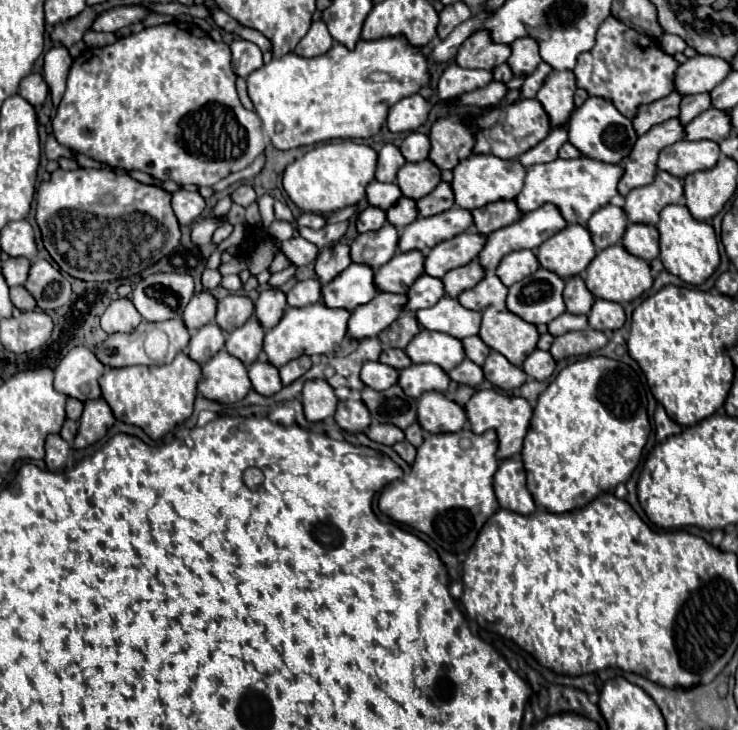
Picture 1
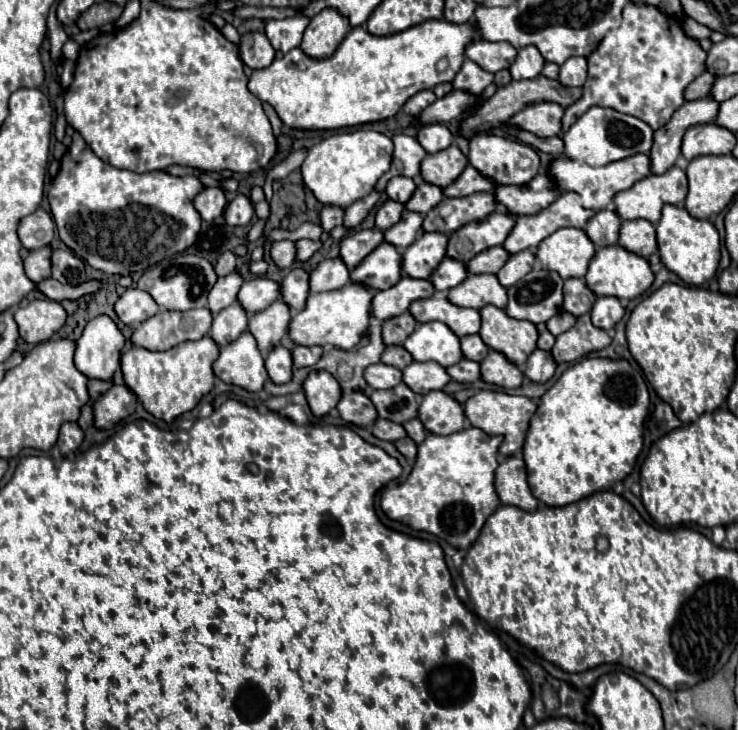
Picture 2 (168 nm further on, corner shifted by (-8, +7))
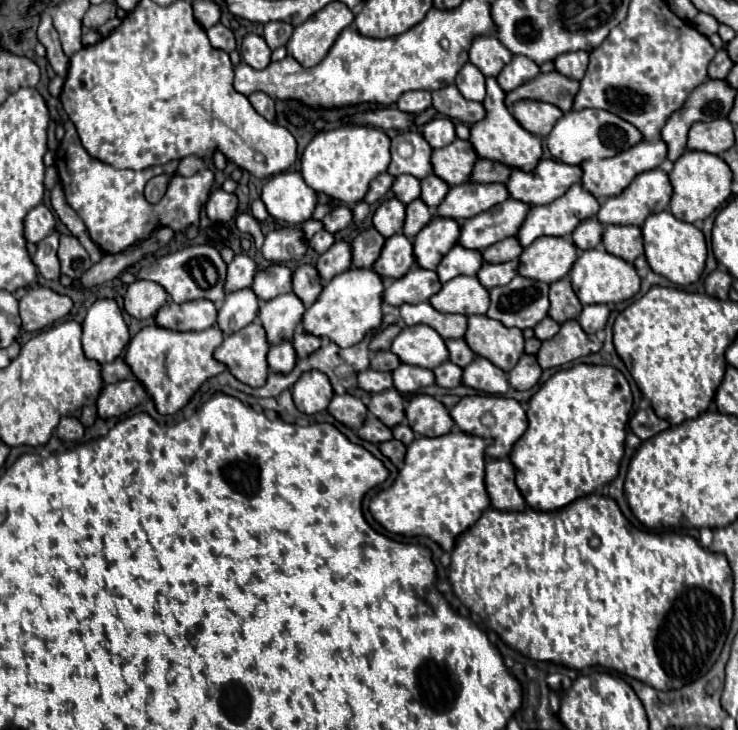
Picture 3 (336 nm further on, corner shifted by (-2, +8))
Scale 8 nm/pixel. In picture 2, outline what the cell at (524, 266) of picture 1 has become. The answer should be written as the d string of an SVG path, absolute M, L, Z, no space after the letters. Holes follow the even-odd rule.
M521 251L517 255L511 255L511 259L497 273L499 283L503 287L515 285L519 279L523 279L533 269L533 263L535 263L535 255L531 251Z

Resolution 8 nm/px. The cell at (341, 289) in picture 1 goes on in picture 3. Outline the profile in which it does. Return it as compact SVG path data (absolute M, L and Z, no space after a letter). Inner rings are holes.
M393 234L385 240L385 246L379 258L373 262L373 272L383 280L401 278L411 266L415 258L411 254L411 240L403 234Z

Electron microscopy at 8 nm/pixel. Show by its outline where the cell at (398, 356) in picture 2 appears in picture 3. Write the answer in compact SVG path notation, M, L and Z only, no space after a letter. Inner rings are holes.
M391 350L377 352L375 358L371 360L371 368L373 370L381 370L381 372L393 372L399 364L401 364L401 360Z

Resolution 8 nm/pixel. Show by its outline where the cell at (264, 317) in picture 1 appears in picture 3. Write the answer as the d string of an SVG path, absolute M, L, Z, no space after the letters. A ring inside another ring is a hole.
M301 264L295 272L293 272L293 294L305 304L311 306L311 302L315 302L315 298L319 296L319 290L323 288L323 282L315 270L315 266L311 264Z

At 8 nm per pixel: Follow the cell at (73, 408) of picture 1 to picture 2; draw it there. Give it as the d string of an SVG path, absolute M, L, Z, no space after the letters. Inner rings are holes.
M91 379L91 381L89 381L89 395L91 395L91 401L99 399L111 385L113 385L113 381L101 383L101 379Z

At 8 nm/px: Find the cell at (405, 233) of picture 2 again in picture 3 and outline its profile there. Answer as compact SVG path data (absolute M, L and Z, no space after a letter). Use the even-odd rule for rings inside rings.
M415 200L415 202L407 204L407 214L405 214L405 222L403 222L403 234L407 238L413 238L429 220L431 220L431 212L421 200Z

